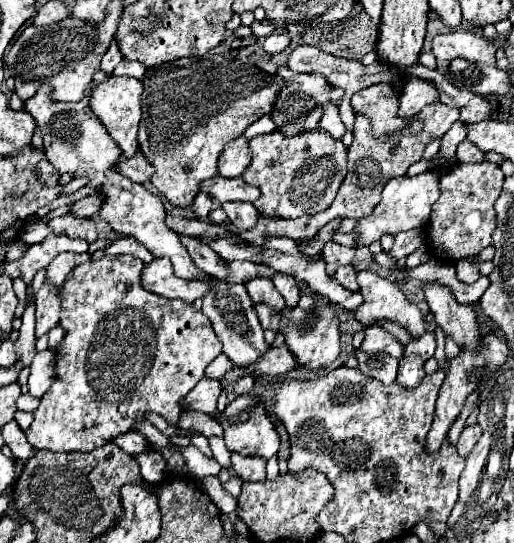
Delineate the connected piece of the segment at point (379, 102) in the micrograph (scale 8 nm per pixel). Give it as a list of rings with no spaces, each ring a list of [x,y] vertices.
[[[375,84],[361,92],[357,92],[351,98],[351,106],[355,114],[363,114],[369,118],[371,134],[375,138],[381,136],[393,136],[393,134],[421,134],[423,132],[423,120],[415,118],[399,118],[397,108],[399,100],[393,100],[389,96],[389,84]]]

